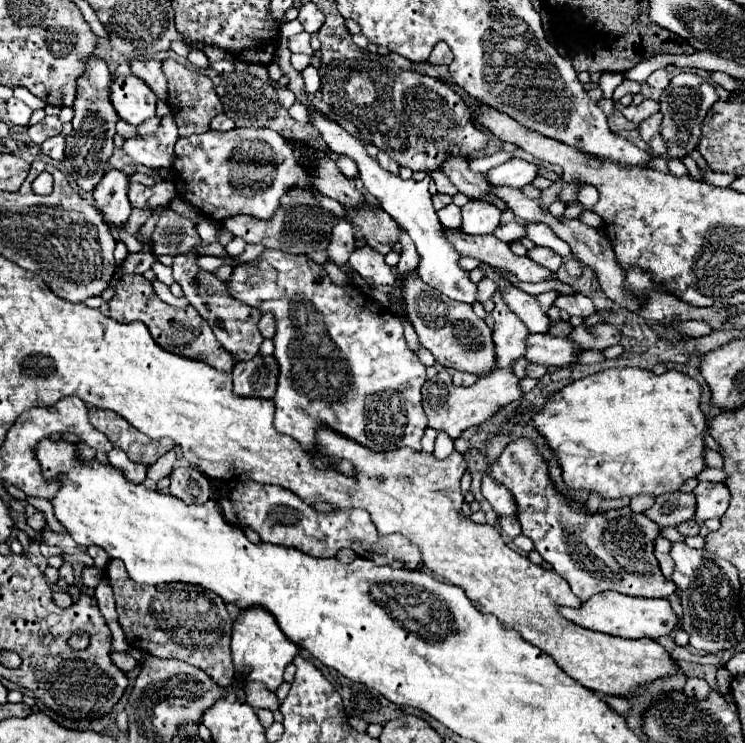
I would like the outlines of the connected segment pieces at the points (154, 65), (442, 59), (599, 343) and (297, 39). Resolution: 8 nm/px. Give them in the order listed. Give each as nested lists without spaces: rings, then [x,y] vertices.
[[[132,60],[130,68],[132,68],[132,74],[142,78],[160,100],[168,98],[166,76],[162,74],[162,64],[158,60]]]
[[[438,42],[438,44],[434,46],[430,58],[428,58],[428,62],[430,62],[432,66],[438,66],[438,64],[450,66],[452,60],[454,60],[454,56],[452,56],[452,52],[450,52],[450,46],[446,46],[446,42]]]
[[[596,324],[596,326],[576,326],[568,334],[568,340],[578,344],[582,350],[604,350],[612,344],[618,344],[620,332],[612,324]]]
[[[300,32],[296,36],[292,36],[288,40],[288,48],[290,52],[304,52],[304,54],[314,54],[312,46],[310,46],[310,34],[308,32]]]

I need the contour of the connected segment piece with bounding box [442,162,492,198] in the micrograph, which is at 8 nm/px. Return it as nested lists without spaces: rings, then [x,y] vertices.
[[[448,162],[446,164],[446,170],[442,170],[450,180],[452,184],[462,192],[466,194],[468,198],[482,198],[482,196],[490,196],[492,194],[492,188],[490,184],[486,182],[484,174],[476,174],[472,172],[466,162]]]

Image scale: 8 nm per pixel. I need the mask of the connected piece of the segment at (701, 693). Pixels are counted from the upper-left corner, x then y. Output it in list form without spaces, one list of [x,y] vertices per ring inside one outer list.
[[[688,678],[684,690],[686,690],[688,696],[694,696],[694,698],[706,698],[710,686],[708,686],[708,682],[702,680],[702,678]]]

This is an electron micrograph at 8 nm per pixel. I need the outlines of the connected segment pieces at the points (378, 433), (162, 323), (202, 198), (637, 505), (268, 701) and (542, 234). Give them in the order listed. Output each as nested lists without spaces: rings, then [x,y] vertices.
[[[265,249],[258,260],[254,262],[248,262],[244,266],[238,266],[234,268],[230,280],[226,282],[228,284],[228,290],[230,294],[240,300],[240,302],[248,302],[250,306],[256,306],[258,310],[262,312],[272,312],[274,318],[276,318],[276,336],[274,336],[274,356],[278,358],[278,364],[280,364],[280,376],[278,376],[278,388],[276,388],[276,394],[274,394],[274,404],[276,404],[276,414],[274,414],[274,426],[278,432],[282,434],[288,434],[292,438],[296,438],[304,450],[314,450],[314,430],[316,430],[316,424],[326,424],[330,428],[334,428],[336,432],[368,446],[368,448],[374,448],[374,450],[396,450],[396,448],[402,448],[402,446],[410,446],[414,450],[422,450],[420,448],[420,438],[428,426],[426,422],[426,414],[422,410],[422,404],[420,404],[420,388],[422,384],[426,382],[426,366],[416,358],[416,354],[408,348],[408,342],[404,338],[404,328],[400,324],[400,318],[390,310],[384,310],[382,306],[374,304],[360,288],[356,286],[336,286],[328,276],[326,272],[320,268],[320,264],[316,262],[310,262],[306,256],[294,256],[294,254],[286,254],[282,250]]]
[[[136,274],[124,276],[118,282],[116,294],[114,294],[114,298],[108,304],[110,304],[110,318],[112,320],[124,322],[124,324],[132,322],[132,320],[144,322],[148,326],[152,338],[156,340],[156,344],[160,344],[168,352],[174,352],[174,354],[180,354],[180,356],[188,356],[188,358],[196,358],[196,360],[204,360],[210,366],[214,366],[216,370],[232,372],[232,368],[236,364],[234,356],[226,348],[220,346],[220,342],[212,334],[212,328],[198,314],[198,310],[194,310],[194,306],[176,308],[176,306],[170,306],[170,304],[162,302],[158,298],[158,294],[154,292],[152,284],[144,276],[136,276]]]
[[[232,128],[230,132],[208,130],[206,134],[178,138],[174,170],[178,176],[178,196],[186,198],[186,202],[194,204],[216,222],[234,214],[270,220],[280,206],[280,198],[296,186],[306,188],[308,180],[290,144],[268,128]]]
[[[634,496],[630,500],[630,510],[634,512],[644,512],[646,508],[650,508],[654,504],[654,498],[652,496]]]
[[[246,682],[242,686],[244,694],[246,694],[246,700],[252,708],[268,708],[268,710],[278,710],[280,702],[276,698],[276,694],[270,694],[266,690],[266,686],[258,684],[258,682]]]
[[[530,222],[530,224],[524,224],[526,228],[526,236],[536,244],[536,246],[546,246],[546,248],[552,248],[556,254],[560,254],[562,258],[564,256],[570,256],[570,246],[566,246],[566,242],[562,242],[546,224],[542,222]]]

